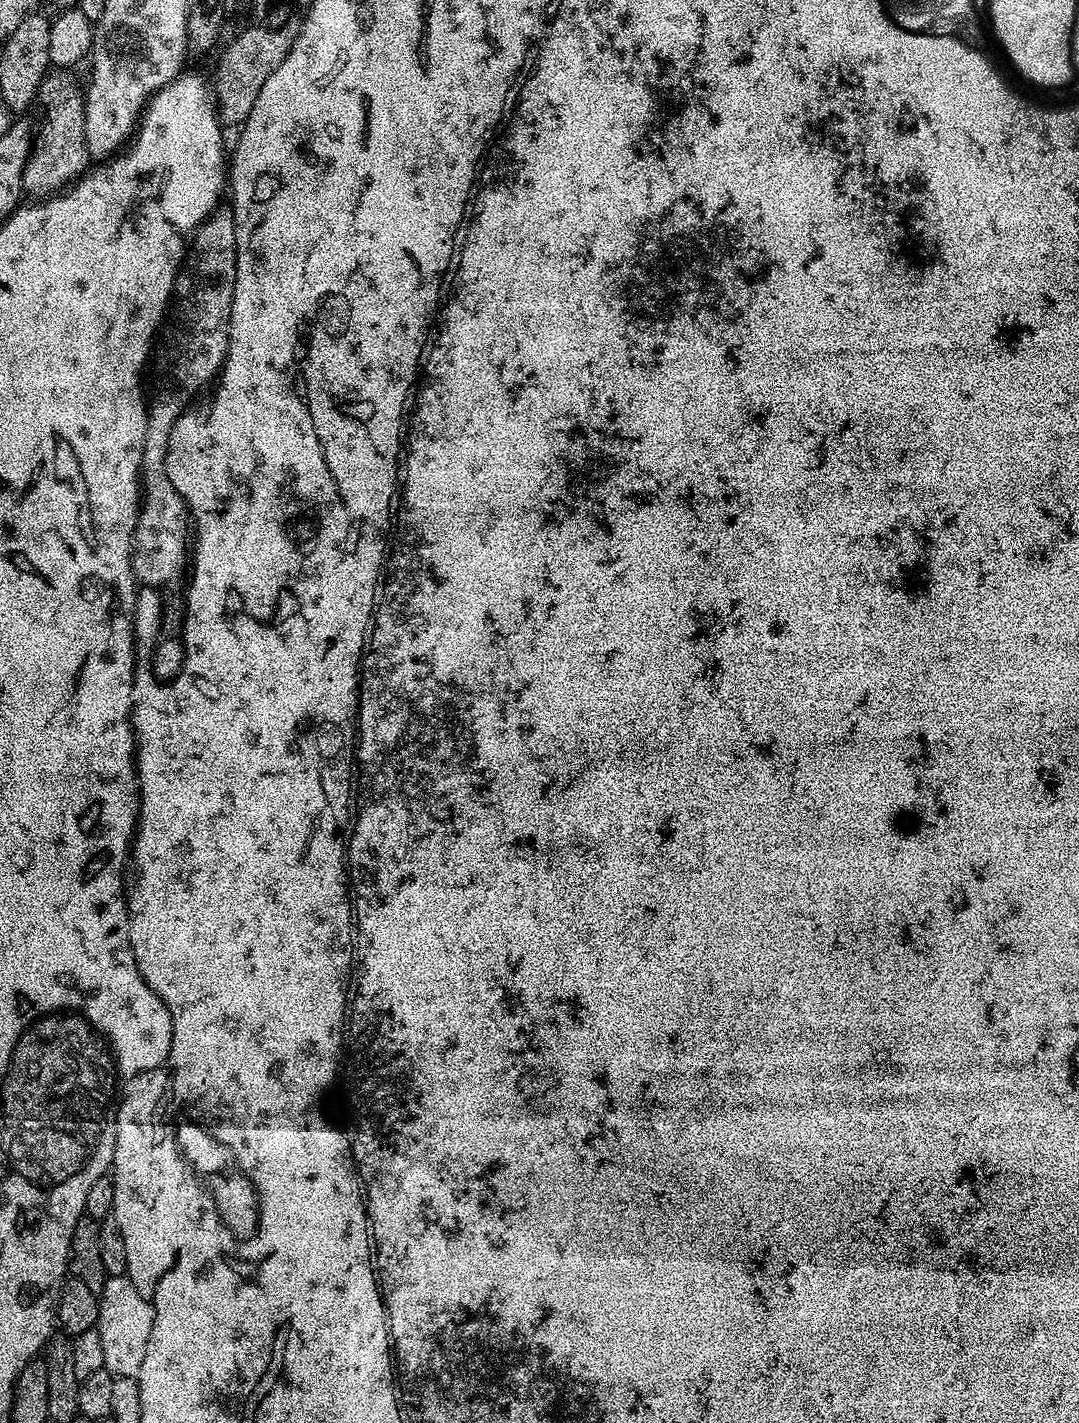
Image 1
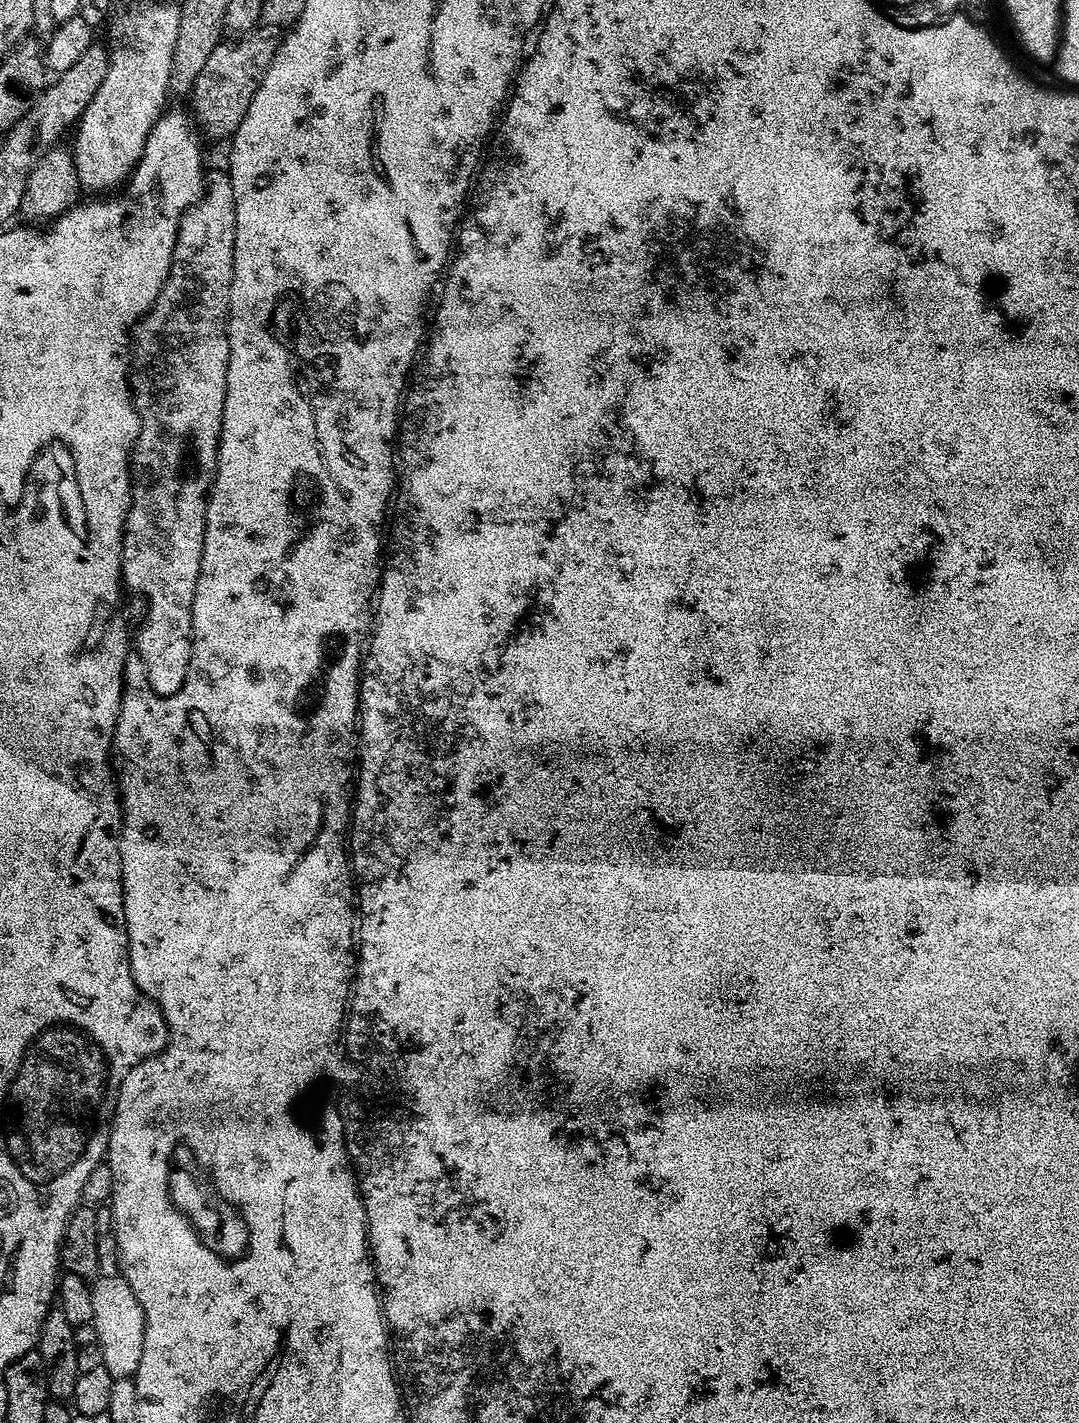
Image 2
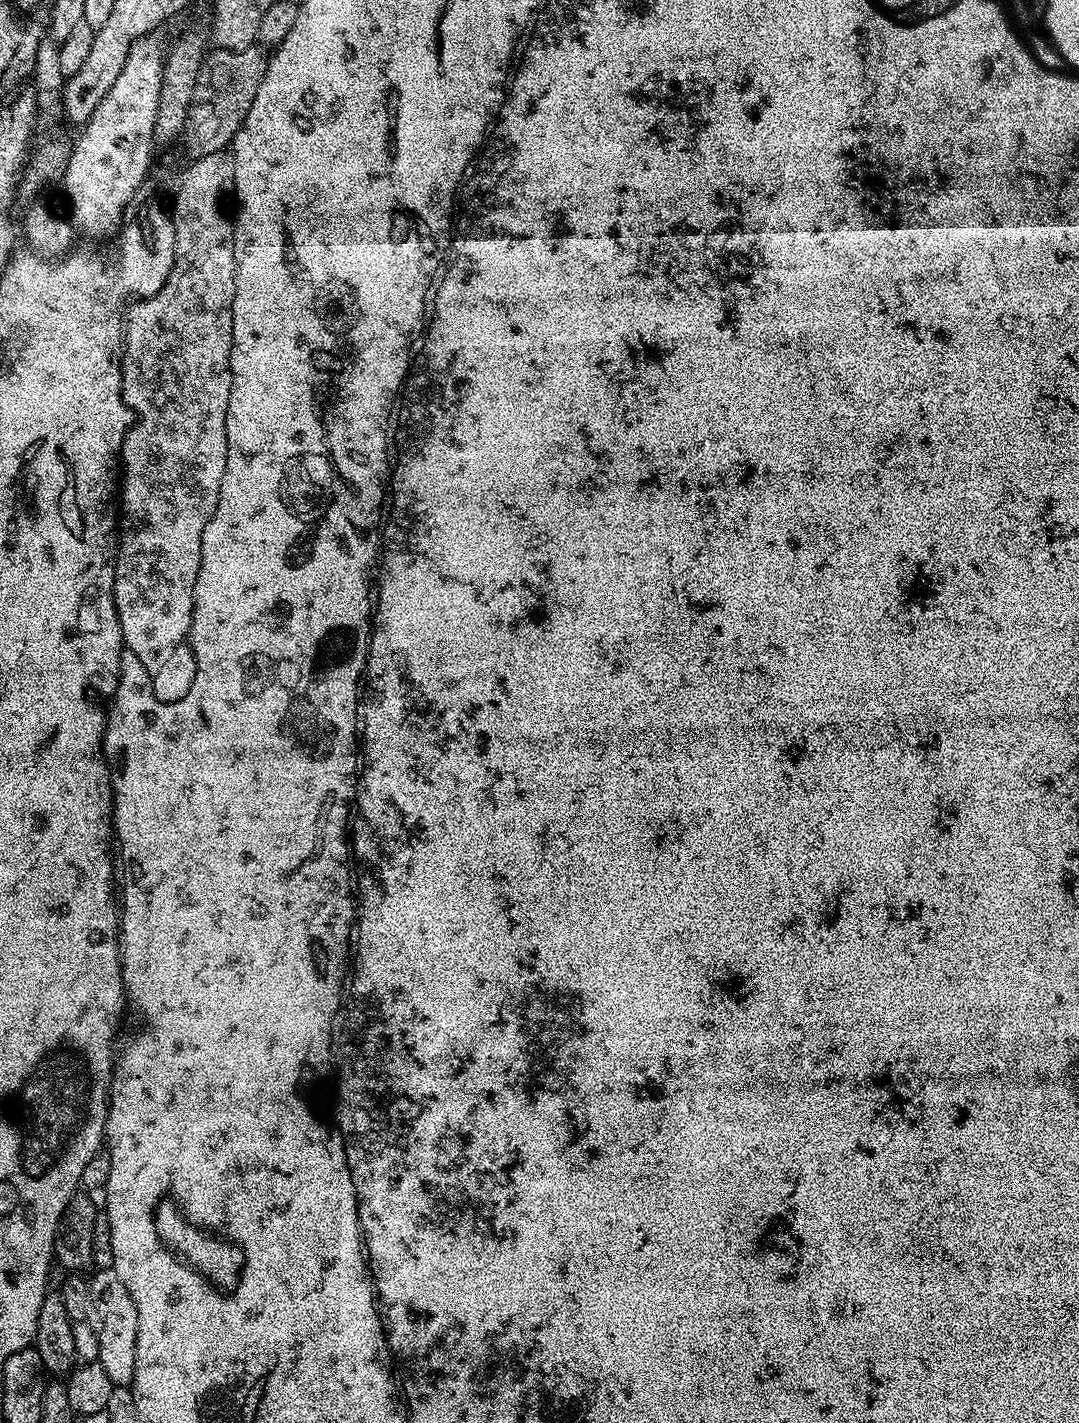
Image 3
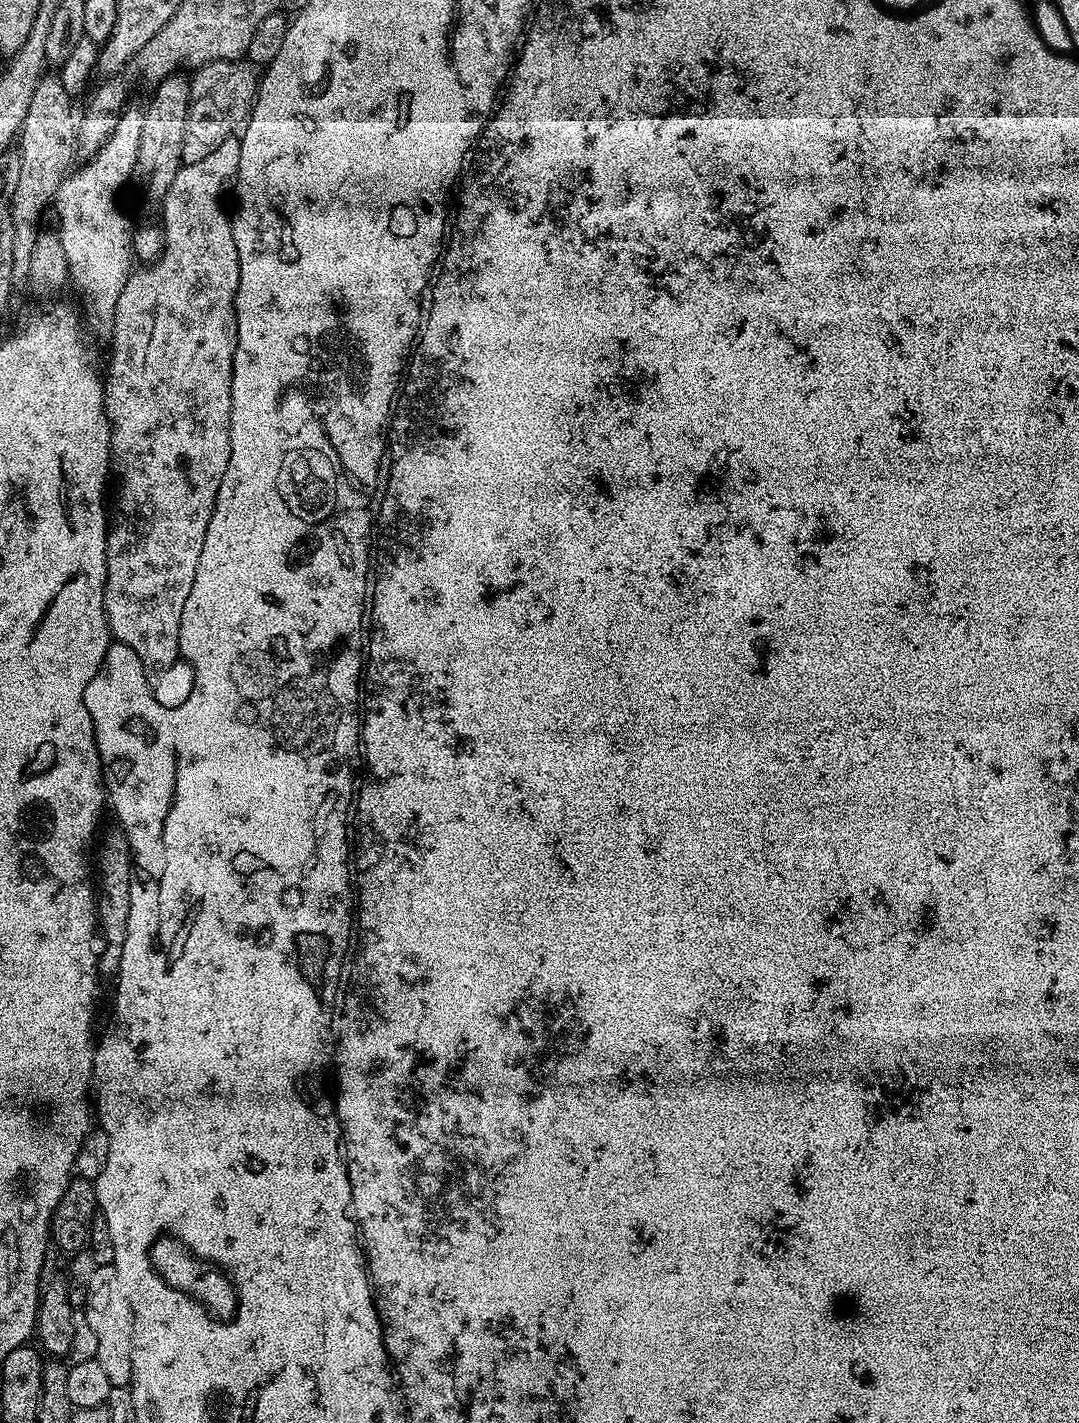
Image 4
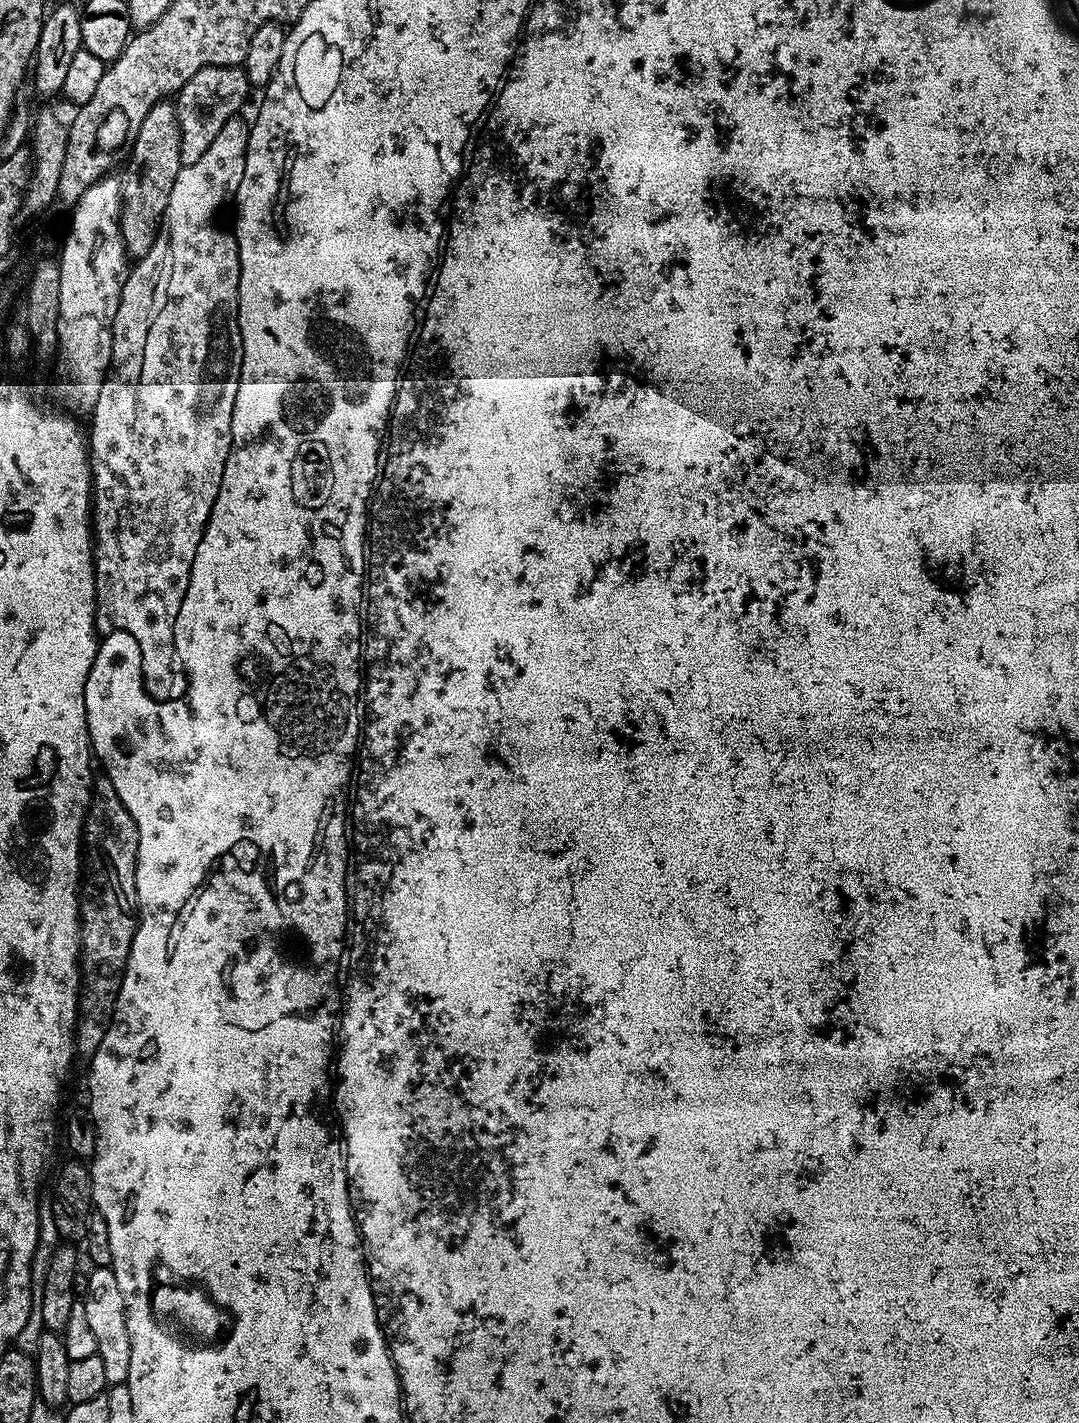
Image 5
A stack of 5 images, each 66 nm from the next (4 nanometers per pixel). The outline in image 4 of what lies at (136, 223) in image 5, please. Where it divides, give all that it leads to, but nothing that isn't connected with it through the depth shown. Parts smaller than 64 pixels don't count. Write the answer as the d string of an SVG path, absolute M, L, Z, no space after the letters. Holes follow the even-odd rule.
M184 74L168 76L155 85L152 101L143 109L142 142L136 163L135 183L140 183L144 196L148 200L163 201L170 190L170 182L182 166L182 142L186 138L186 114L190 102L191 79Z

